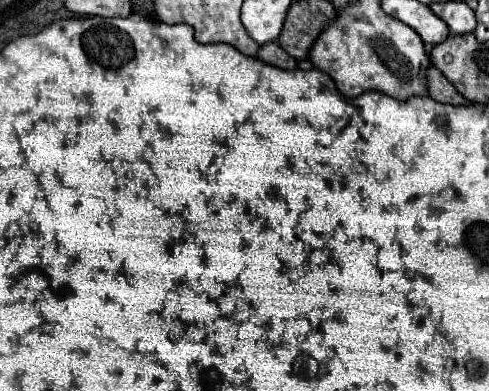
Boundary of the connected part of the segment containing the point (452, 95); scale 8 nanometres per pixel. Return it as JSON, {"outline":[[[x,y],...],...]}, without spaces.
{"outline":[[[431,66],[429,68],[429,96],[437,102],[443,102],[443,104],[463,104],[463,106],[469,106],[473,104],[471,100],[465,100],[465,96],[461,96],[453,84],[449,84],[449,80],[445,80],[445,76],[435,68]]]}

